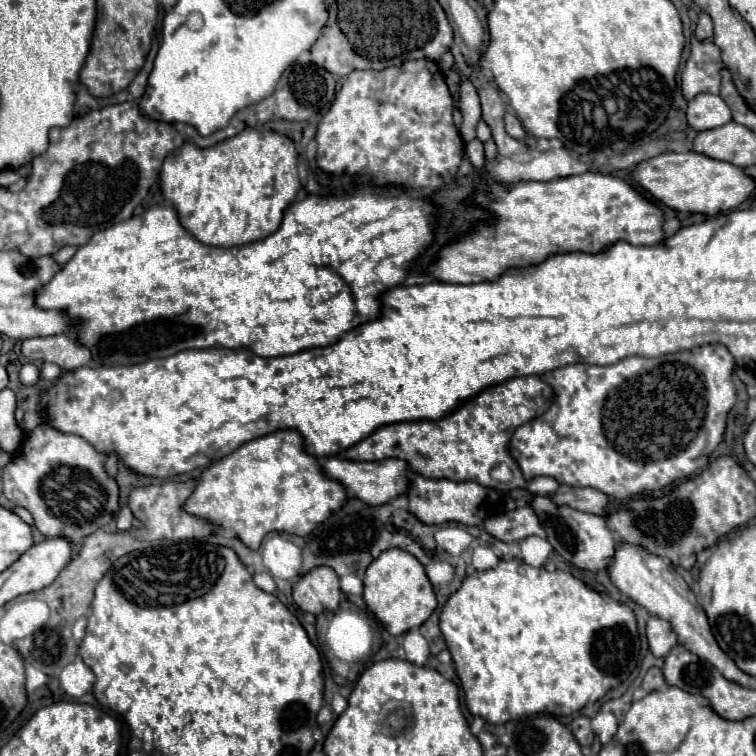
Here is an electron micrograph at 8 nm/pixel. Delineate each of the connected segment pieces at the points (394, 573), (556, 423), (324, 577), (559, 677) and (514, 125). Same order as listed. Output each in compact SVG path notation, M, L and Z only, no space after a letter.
M399 549L383 551L383 555L379 555L379 559L375 559L367 567L363 583L365 583L363 599L367 607L375 613L375 617L391 635L401 635L407 633L409 629L423 625L437 607L437 599L431 581L425 575L425 567L407 551Z
M713 343L651 359L633 355L607 367L573 363L547 371L539 377L553 387L555 399L543 415L515 429L509 451L527 481L537 475L549 475L571 487L599 489L619 501L663 489L709 465L713 449L723 439L727 415L737 401L733 367L735 359L727 347Z
M315 567L293 585L293 601L307 613L319 615L339 607L339 577L331 567Z
M501 559L497 567L487 569L487 571L475 571L471 575L467 575L461 583L461 587L447 599L443 611L441 611L441 633L445 637L445 643L453 655L453 663L457 669L457 675L461 679L461 687L465 691L465 703L467 709L473 715L483 717L485 721L499 725L511 719L519 719L523 715L535 715L535 713L547 713L553 717L563 717L563 715L571 715L577 713L579 709L583 709L587 703L595 703L601 697L605 697L605 693L617 685L621 685L623 681L629 679L631 671L637 667L639 661L639 649L641 649L641 641L639 641L639 629L637 629L637 619L631 607L627 607L621 601L611 599L609 595L601 595L595 589L591 589L589 585L585 585L581 579L573 577L567 571L555 569L555 571L547 571L547 569L535 569L527 563L523 563L521 559Z
M505 115L505 131L511 135L511 137L515 137L515 139L519 139L519 141L523 141L525 139L525 129L523 129L523 125L519 123L519 119L515 117L515 115Z

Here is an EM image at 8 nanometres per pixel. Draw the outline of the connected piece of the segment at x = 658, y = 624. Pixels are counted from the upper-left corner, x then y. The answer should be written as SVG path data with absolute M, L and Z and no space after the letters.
M651 617L647 621L647 639L649 639L649 649L655 657L665 657L671 651L671 647L677 645L677 635L671 623L659 617Z

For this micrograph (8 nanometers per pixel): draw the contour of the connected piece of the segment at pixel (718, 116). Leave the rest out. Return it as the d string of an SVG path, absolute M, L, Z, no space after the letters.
M699 93L689 101L687 107L687 123L695 131L707 131L721 127L731 121L731 109L727 103L713 93Z

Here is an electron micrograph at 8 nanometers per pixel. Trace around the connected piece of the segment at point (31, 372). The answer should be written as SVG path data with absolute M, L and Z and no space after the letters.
M27 363L27 365L23 365L19 377L21 377L21 383L23 385L35 385L39 381L39 367Z

